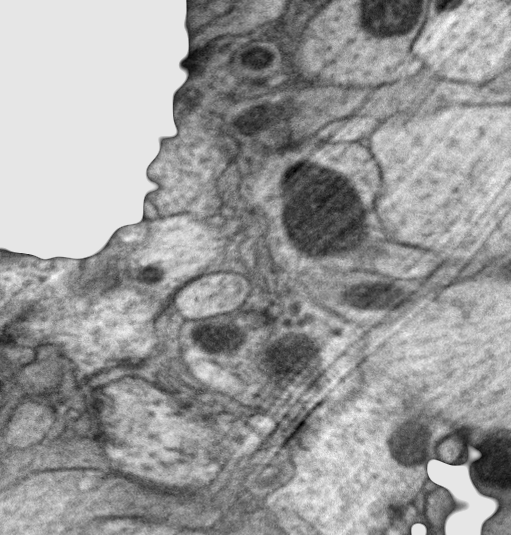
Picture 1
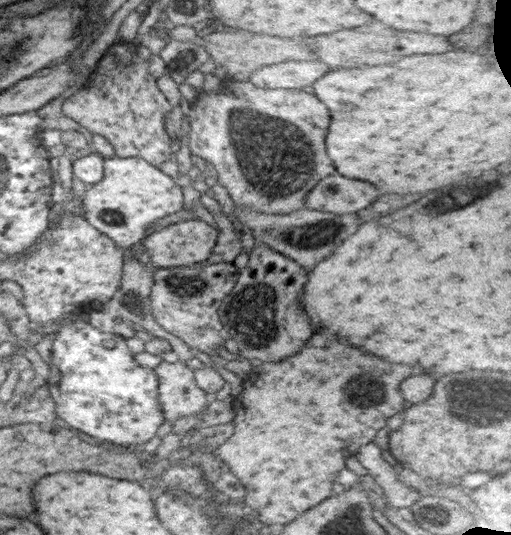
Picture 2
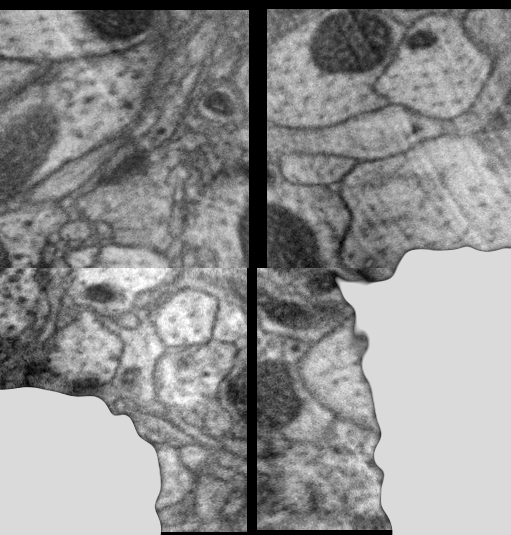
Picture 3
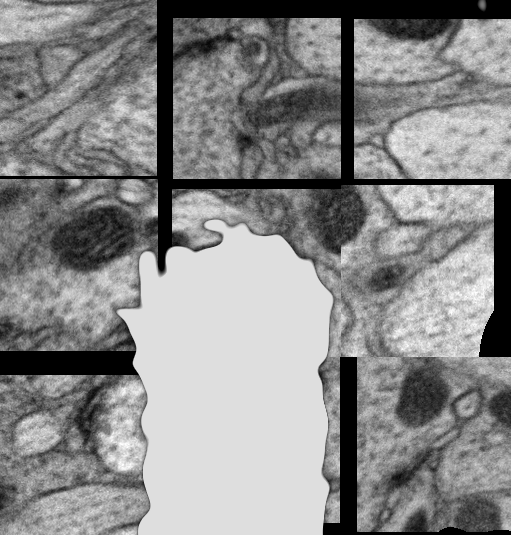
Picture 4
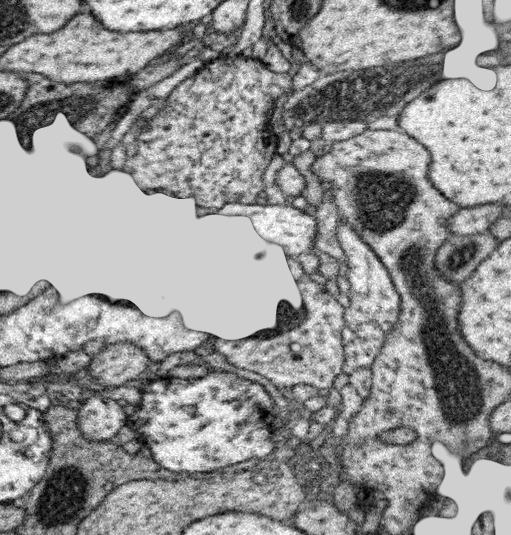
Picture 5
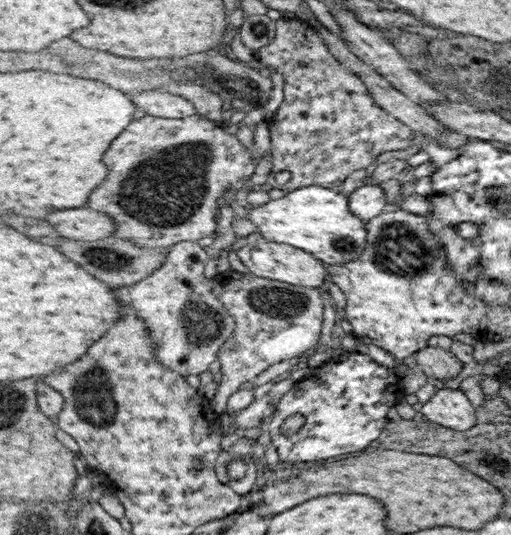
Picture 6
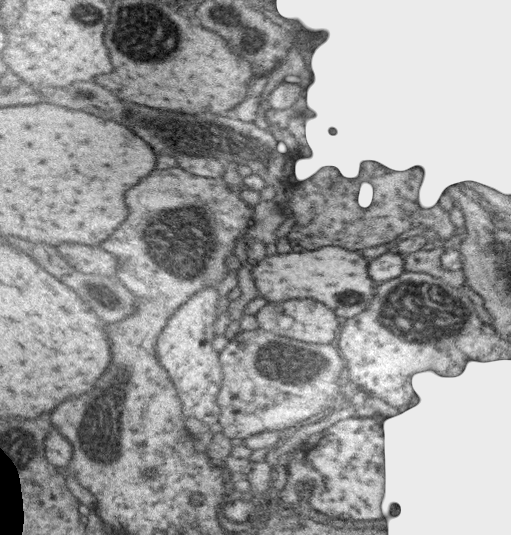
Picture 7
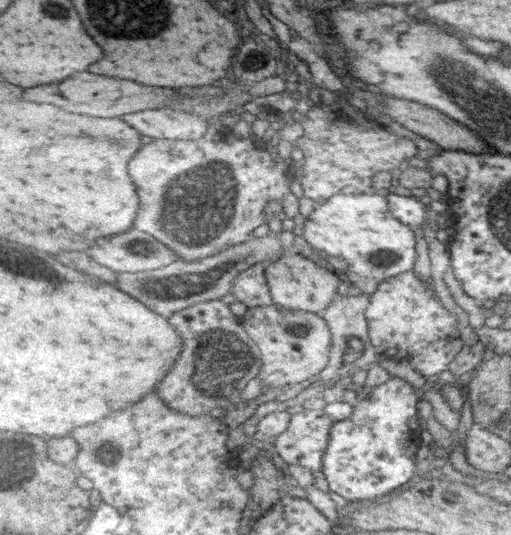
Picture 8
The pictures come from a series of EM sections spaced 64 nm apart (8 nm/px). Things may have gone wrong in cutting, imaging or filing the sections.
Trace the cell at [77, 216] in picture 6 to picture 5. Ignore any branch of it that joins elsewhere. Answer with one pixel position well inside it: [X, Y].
[477, 220]

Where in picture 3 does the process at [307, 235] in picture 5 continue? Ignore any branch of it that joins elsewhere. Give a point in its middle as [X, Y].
[106, 279]

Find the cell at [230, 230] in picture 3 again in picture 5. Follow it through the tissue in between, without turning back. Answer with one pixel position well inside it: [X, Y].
[428, 378]

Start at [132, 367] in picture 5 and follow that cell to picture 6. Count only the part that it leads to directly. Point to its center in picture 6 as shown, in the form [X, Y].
[438, 364]

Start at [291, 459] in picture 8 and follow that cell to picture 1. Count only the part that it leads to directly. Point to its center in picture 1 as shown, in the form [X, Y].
[238, 438]

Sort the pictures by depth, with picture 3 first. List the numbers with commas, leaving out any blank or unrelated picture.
3, 8, 2, 1, 6, 4, 7, 5

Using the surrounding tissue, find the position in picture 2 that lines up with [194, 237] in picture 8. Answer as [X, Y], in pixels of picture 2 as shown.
[279, 184]

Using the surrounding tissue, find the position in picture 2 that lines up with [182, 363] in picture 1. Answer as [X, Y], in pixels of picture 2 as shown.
[146, 308]

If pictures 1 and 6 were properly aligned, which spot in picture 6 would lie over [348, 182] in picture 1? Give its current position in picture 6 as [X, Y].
[145, 155]

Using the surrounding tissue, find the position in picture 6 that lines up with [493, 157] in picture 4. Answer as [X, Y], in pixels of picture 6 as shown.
[14, 131]

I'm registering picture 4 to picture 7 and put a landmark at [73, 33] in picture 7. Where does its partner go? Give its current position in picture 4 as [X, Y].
[491, 26]

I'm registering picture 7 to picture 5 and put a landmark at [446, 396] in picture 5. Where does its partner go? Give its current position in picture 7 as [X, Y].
[110, 428]

